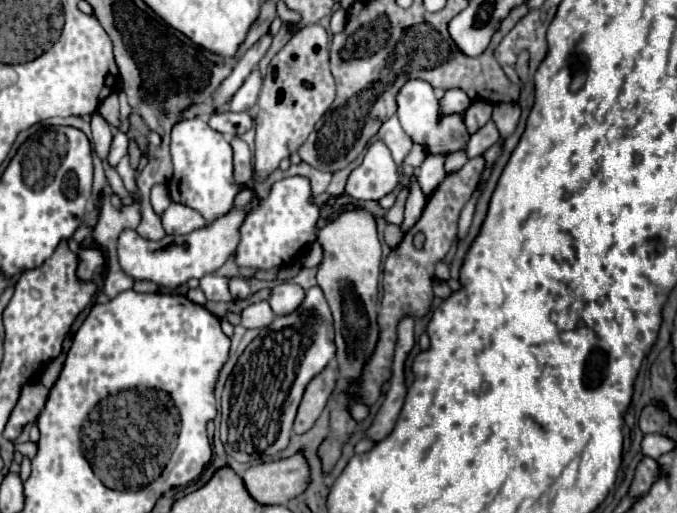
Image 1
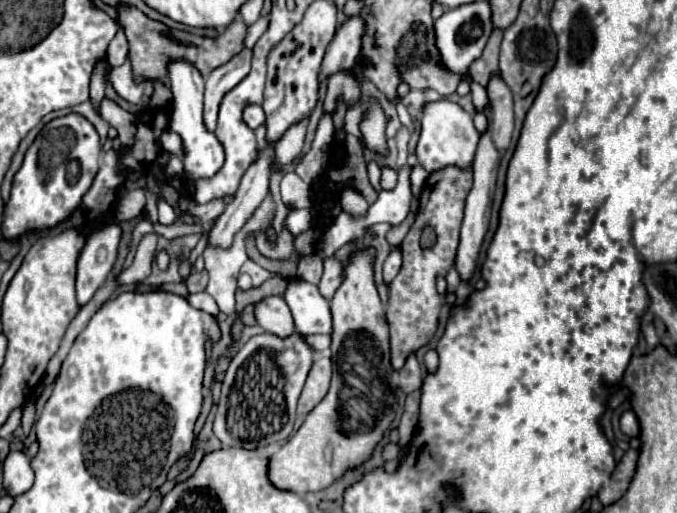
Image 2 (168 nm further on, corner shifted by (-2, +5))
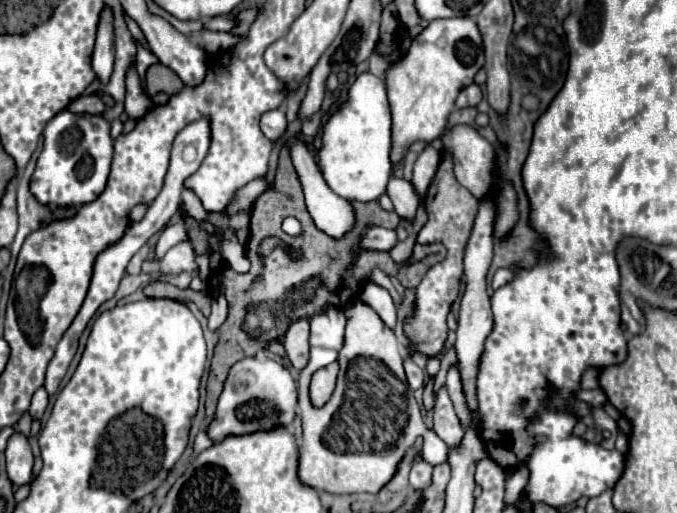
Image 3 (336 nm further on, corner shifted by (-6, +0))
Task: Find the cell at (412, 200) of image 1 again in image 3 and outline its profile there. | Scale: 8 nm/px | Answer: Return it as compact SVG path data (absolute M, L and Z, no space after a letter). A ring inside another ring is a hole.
M365 282L361 288L361 300L371 304L371 308L375 308L375 312L379 312L379 316L383 318L383 322L393 328L397 322L397 314L395 314L395 302L389 294L387 288L375 284L375 282Z

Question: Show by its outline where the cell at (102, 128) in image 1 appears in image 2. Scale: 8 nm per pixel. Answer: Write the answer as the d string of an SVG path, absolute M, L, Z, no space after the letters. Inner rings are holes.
M99 59L99 63L95 63L93 67L93 75L91 75L91 99L95 103L95 107L99 107L101 99L105 97L105 71L107 71L109 63L107 59Z

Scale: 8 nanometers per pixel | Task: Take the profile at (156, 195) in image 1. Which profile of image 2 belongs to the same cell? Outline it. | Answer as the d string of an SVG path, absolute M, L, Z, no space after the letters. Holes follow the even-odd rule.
M159 201L157 207L159 207L159 223L161 223L161 225L173 225L175 219L177 219L173 207L167 205L167 201Z

